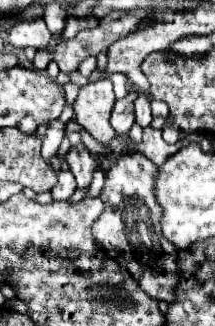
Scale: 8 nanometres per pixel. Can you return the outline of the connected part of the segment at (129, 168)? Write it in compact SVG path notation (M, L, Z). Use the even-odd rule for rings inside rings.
M143 153L123 155L115 161L115 167L109 169L105 177L105 187L101 189L99 195L101 201L105 203L105 209L99 215L99 219L93 223L91 231L97 247L103 249L109 257L117 259L121 267L125 267L137 279L137 283L147 295L171 303L173 289L177 285L177 249L161 233L161 223L159 223L161 205L157 205L157 199L153 199L157 165L151 163L149 159L137 159L137 157L145 157L145 155ZM141 175L143 175L143 185L141 181L137 183Z

